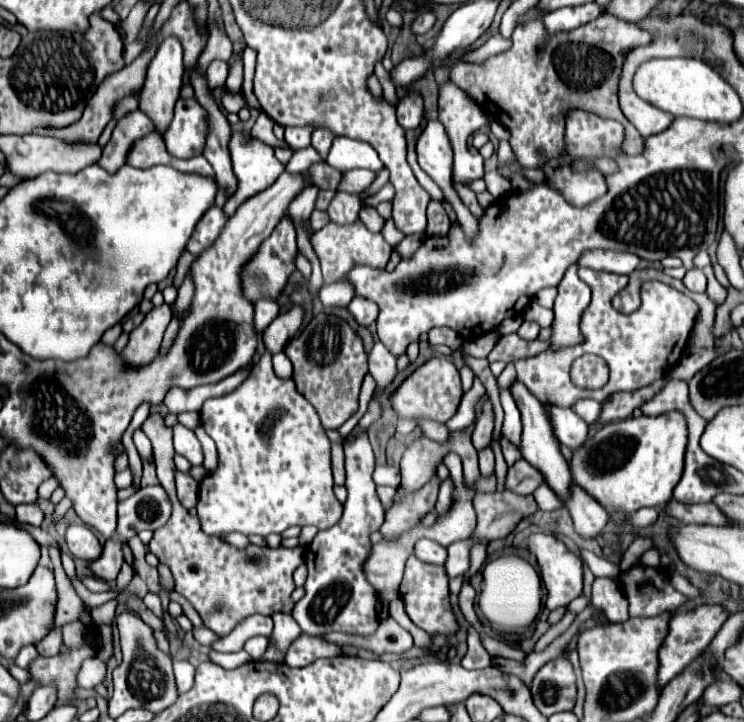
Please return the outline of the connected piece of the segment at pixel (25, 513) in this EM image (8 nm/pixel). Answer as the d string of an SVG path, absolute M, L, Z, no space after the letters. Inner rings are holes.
M37 504L17 506L17 522L21 522L21 524L31 524L31 526L41 526L41 522L43 522L43 512L39 510Z

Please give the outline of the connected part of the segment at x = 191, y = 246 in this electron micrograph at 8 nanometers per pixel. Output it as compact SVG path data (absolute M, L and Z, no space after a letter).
M211 206L211 210L207 210L207 214L199 220L199 226L195 228L195 234L191 236L191 242L187 244L187 250L191 250L191 254L195 256L205 252L209 246L213 246L215 238L219 238L227 220L229 216L223 212L223 208Z

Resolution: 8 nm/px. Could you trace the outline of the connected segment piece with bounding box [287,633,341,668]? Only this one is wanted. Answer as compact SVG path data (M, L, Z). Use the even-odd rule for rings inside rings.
M302 633L299 640L291 644L287 658L301 658L301 668L303 668L319 658L337 656L337 654L341 654L341 648L337 644L329 644L321 636L309 636Z

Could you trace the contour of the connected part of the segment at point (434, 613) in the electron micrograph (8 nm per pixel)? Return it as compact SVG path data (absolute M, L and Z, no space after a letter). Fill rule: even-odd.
M409 556L405 566L405 576L401 582L401 598L409 618L429 634L451 634L457 630L457 622L449 604L449 578L443 566L421 562L415 556Z

